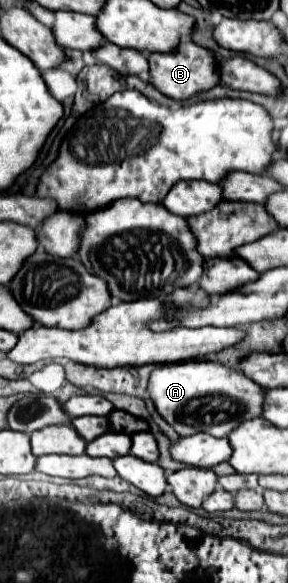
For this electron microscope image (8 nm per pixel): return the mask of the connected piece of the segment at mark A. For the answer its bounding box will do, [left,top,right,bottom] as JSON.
[148,360,264,438]

